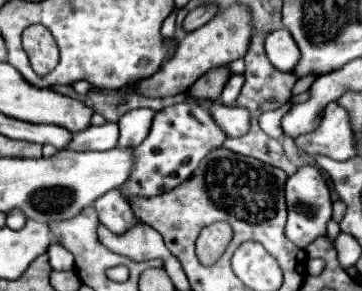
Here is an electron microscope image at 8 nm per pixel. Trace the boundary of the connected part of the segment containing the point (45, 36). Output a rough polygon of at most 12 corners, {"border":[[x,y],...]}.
{"border":[[49,29],[23,31],[22,45],[32,69],[45,76],[59,62]]}

